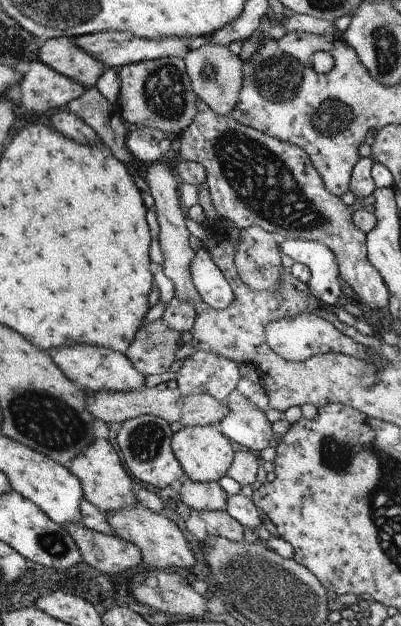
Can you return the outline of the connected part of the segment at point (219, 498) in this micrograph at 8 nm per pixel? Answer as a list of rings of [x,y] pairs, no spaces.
[[[190,479],[182,484],[181,500],[190,509],[198,512],[227,511],[228,496],[219,482],[194,482]]]

